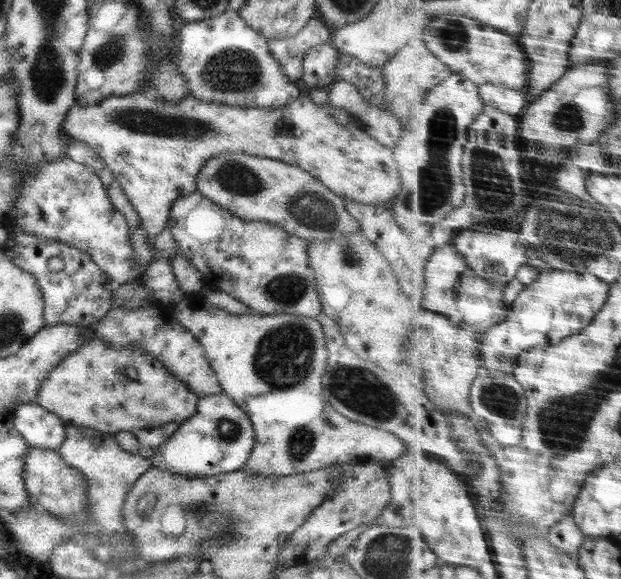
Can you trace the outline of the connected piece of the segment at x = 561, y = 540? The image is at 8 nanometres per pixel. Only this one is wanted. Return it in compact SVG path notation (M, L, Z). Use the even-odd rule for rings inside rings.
M570 510L570 514L566 514L564 520L553 526L549 536L554 546L558 546L558 550L564 550L572 558L579 560L578 556L587 536L580 528L580 524L575 518L574 510Z

